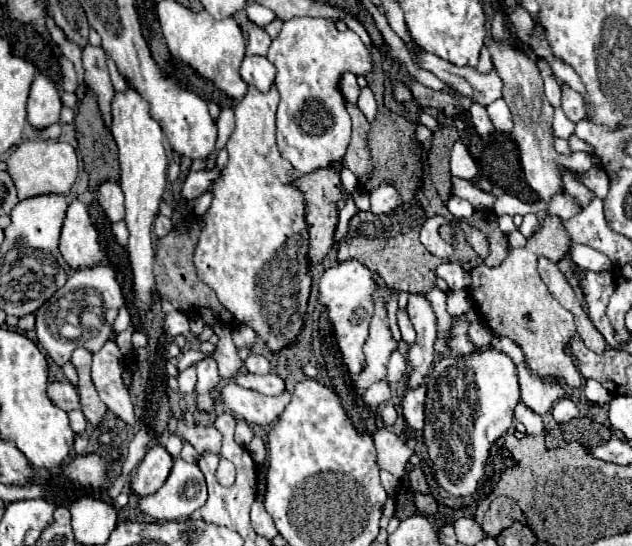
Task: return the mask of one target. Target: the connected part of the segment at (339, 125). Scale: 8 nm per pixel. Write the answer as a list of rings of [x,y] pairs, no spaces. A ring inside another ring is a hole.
[[[293,17],[283,23],[281,33],[273,39],[267,59],[277,69],[275,85],[281,95],[277,109],[277,145],[281,155],[303,175],[343,159],[351,137],[351,117],[345,109],[339,79],[355,67],[373,67],[359,35],[351,29],[339,31],[325,17]]]

